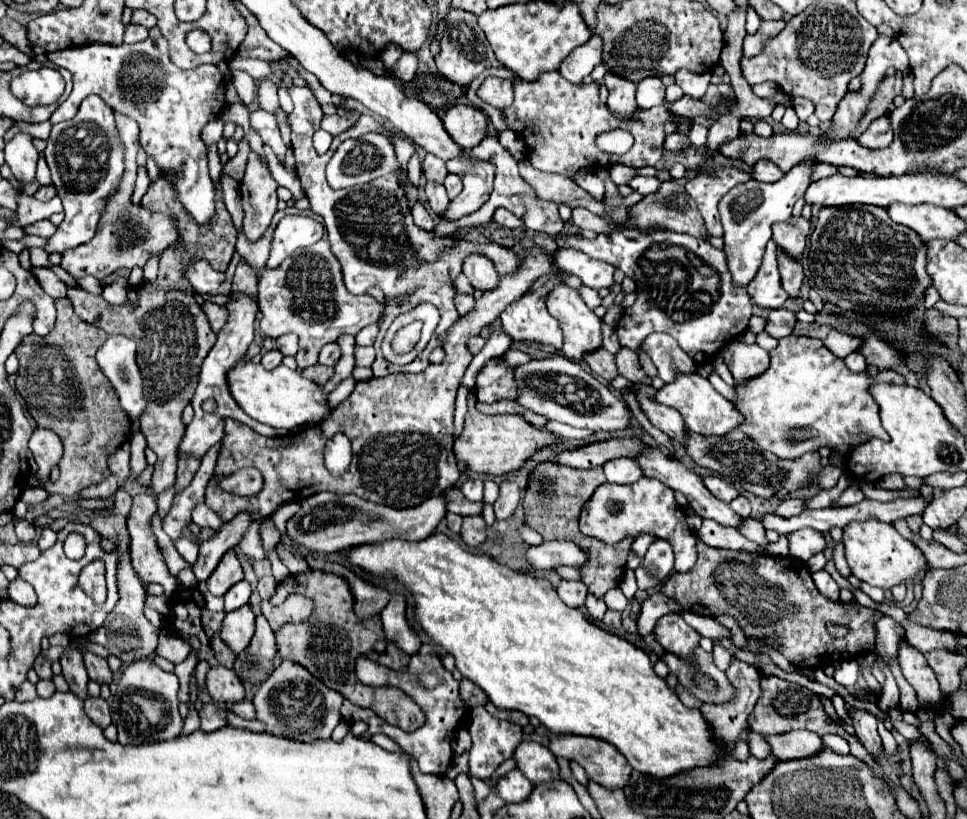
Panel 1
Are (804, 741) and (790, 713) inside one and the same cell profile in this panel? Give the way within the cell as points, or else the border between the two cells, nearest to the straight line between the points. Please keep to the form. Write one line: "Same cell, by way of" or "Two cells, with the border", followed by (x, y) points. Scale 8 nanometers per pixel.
Two cells, with the border (764, 735), (783, 734), (791, 731), (806, 729), (810, 732), (813, 732), (814, 734), (820, 735), (821, 737)

